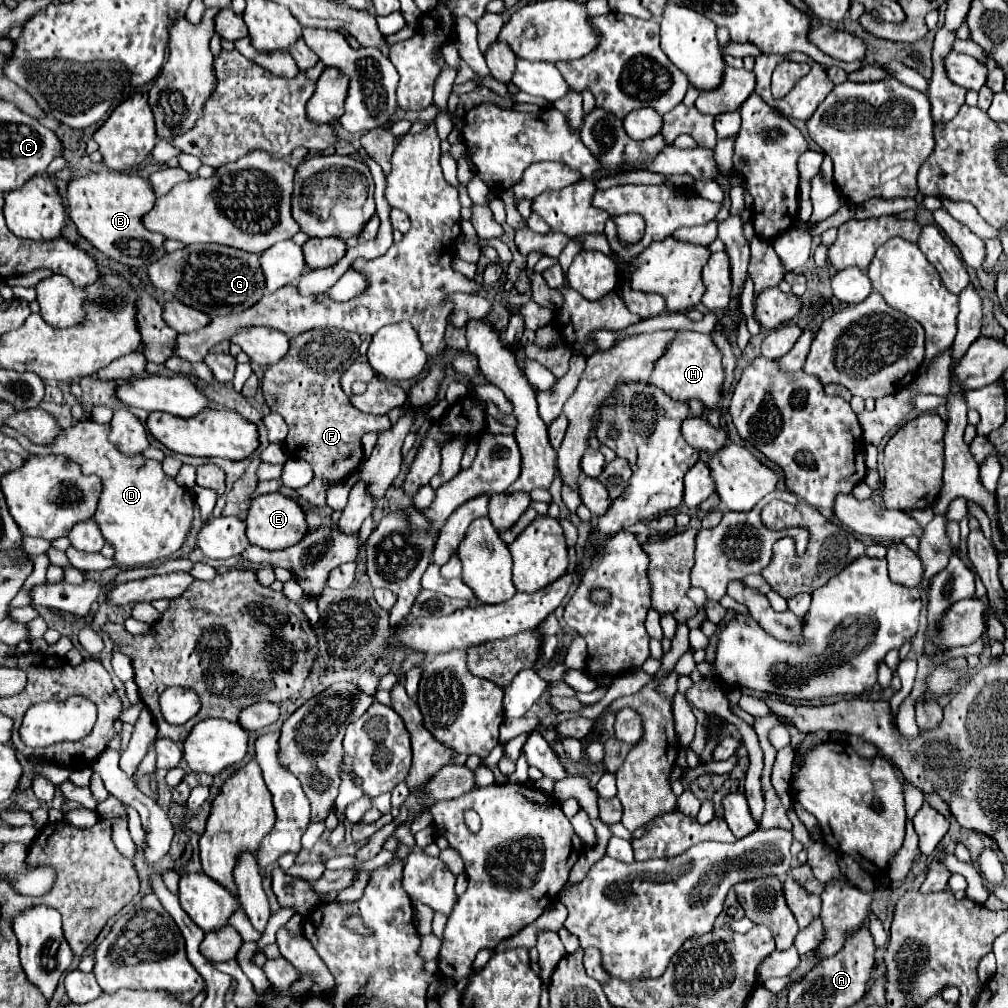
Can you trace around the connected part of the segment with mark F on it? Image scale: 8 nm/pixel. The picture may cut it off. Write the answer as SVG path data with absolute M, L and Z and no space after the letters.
M341 329L307 331L305 335L291 339L289 355L285 355L281 363L269 367L261 381L265 403L273 413L283 413L283 419L289 425L289 435L285 439L289 457L303 459L313 467L313 481L297 489L297 495L313 507L325 507L327 489L345 481L359 469L363 461L363 433L391 427L387 415L359 411L341 389L341 375L357 359L361 345L359 337L357 341L351 341L349 337L351 333Z

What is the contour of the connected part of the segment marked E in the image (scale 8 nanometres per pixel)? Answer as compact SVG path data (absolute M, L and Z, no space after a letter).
M267 493L251 501L251 507L247 511L247 539L251 545L257 545L267 551L277 551L277 549L287 549L295 545L297 541L303 539L307 533L307 523L305 523L305 513L295 503L293 499L281 495L281 493Z

